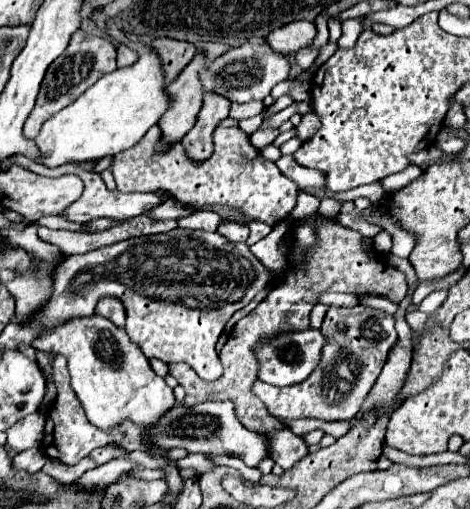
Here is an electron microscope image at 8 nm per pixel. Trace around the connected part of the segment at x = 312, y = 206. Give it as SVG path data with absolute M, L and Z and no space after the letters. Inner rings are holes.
M298 190L298 202L294 208L294 218L302 220L306 214L314 214L318 210L320 198L316 198L314 194L308 194L304 190Z

